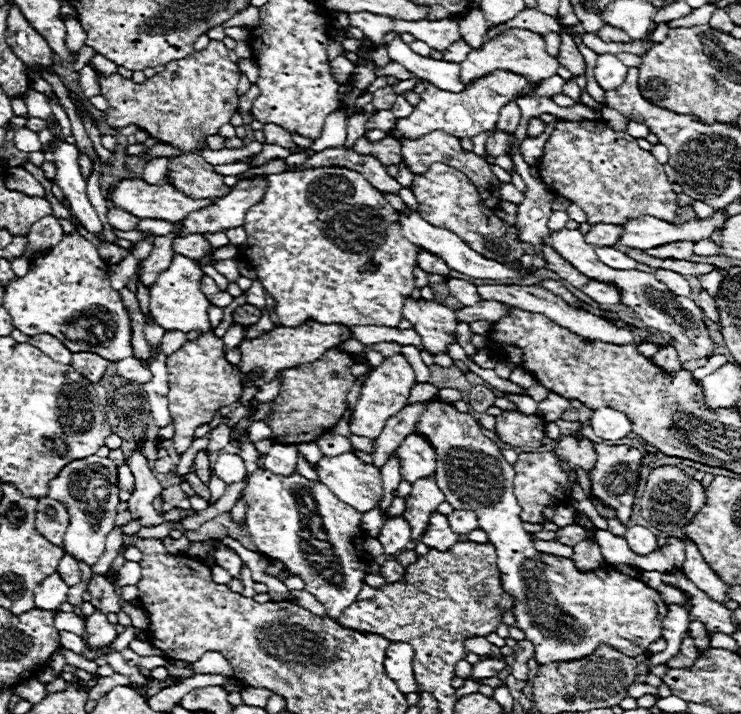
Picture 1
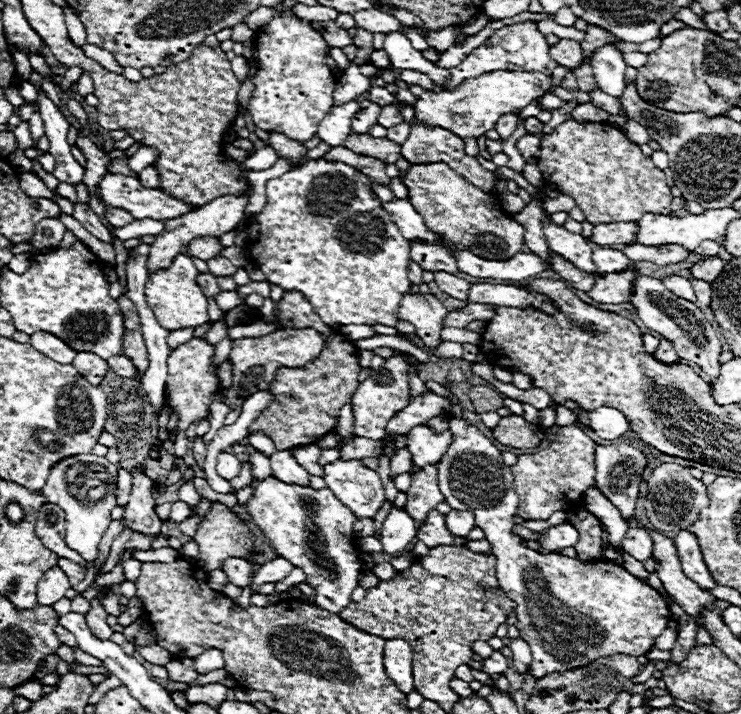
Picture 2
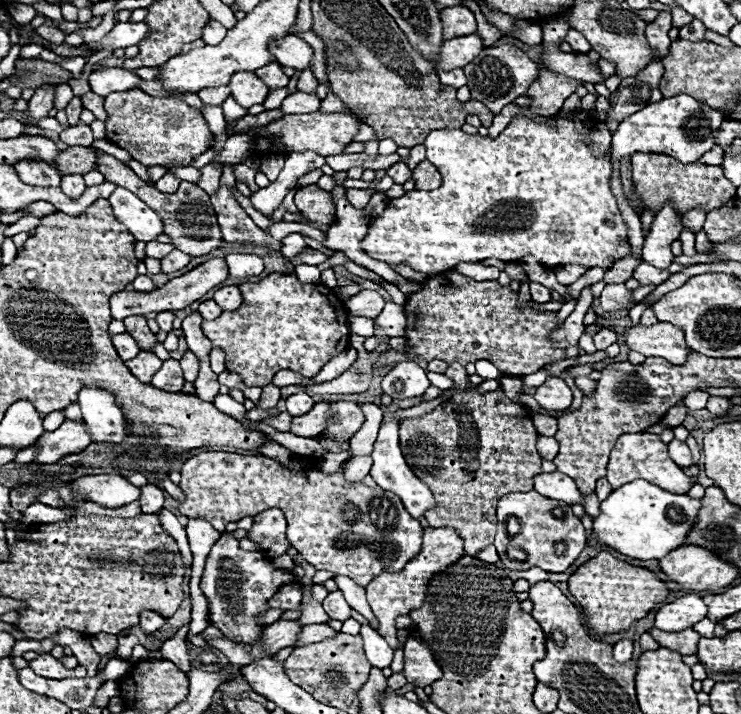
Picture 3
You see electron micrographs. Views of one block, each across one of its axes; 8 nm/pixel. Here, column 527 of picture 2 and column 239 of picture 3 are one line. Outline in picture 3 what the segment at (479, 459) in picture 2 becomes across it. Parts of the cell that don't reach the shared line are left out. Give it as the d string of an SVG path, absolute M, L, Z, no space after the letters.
M224 530L208 554L206 568L200 582L200 588L208 600L210 624L220 628L228 640L234 640L234 642L256 640L262 624L256 624L254 618L260 612L266 612L268 600L272 598L272 594L280 586L292 580L294 580L294 574L290 570L272 568L272 564L264 558L262 552L240 550L238 540L232 536L232 532Z

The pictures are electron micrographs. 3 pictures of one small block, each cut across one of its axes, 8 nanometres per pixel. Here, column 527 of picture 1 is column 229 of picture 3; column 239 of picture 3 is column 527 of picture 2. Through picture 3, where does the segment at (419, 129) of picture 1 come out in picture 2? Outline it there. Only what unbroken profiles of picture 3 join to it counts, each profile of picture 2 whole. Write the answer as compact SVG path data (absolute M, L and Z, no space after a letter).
M496 70L494 74L482 74L478 78L470 78L462 86L454 90L428 90L418 96L414 106L414 118L424 126L442 126L452 134L464 138L478 138L484 132L494 128L494 122L506 114L516 112L530 104L536 96L544 94L552 84L550 78L539 72L516 72Z

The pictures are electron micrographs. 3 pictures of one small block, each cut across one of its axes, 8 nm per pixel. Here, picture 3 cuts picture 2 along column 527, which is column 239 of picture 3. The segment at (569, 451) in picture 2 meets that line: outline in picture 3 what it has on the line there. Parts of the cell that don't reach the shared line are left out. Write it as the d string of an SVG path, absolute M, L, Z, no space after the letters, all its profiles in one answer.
M202 452L182 464L180 482L180 488L186 496L182 502L178 502L178 510L182 516L190 520L208 520L218 532L222 532L228 522L238 522L244 516L256 516L266 508L280 508L288 520L286 538L290 546L294 546L308 564L312 564L316 570L328 570L332 574L348 576L362 588L366 588L372 578L384 572L398 572L402 566L406 566L410 558L420 552L422 546L424 528L420 526L420 522L406 512L396 494L376 486L370 476L366 476L362 482L350 484L344 480L342 472L336 472L332 476L324 476L318 468L290 472L288 468L266 456Z

